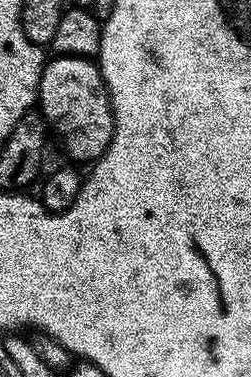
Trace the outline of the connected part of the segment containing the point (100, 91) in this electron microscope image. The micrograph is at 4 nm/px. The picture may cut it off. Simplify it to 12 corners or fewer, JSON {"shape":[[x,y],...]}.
{"shape":[[88,57],[43,64],[37,108],[71,162],[112,143],[114,108]]}

